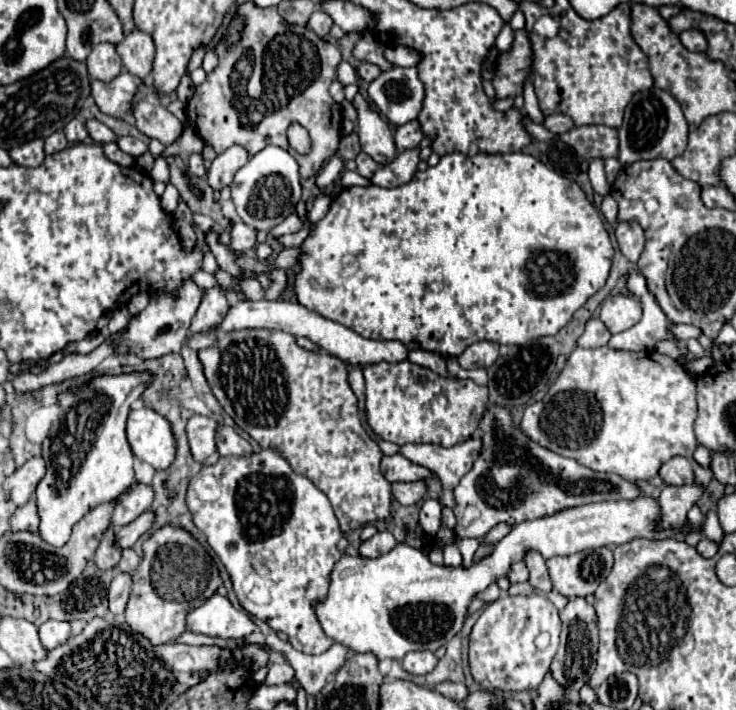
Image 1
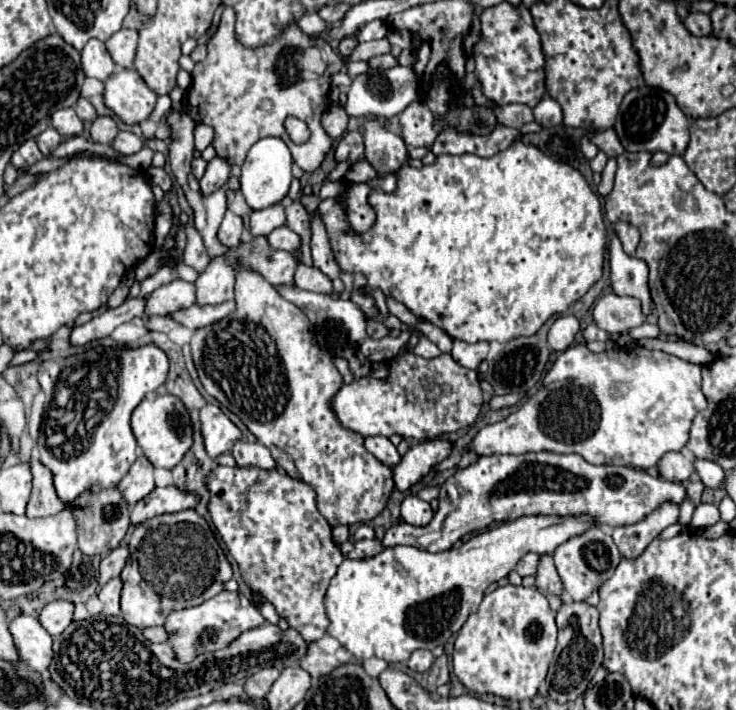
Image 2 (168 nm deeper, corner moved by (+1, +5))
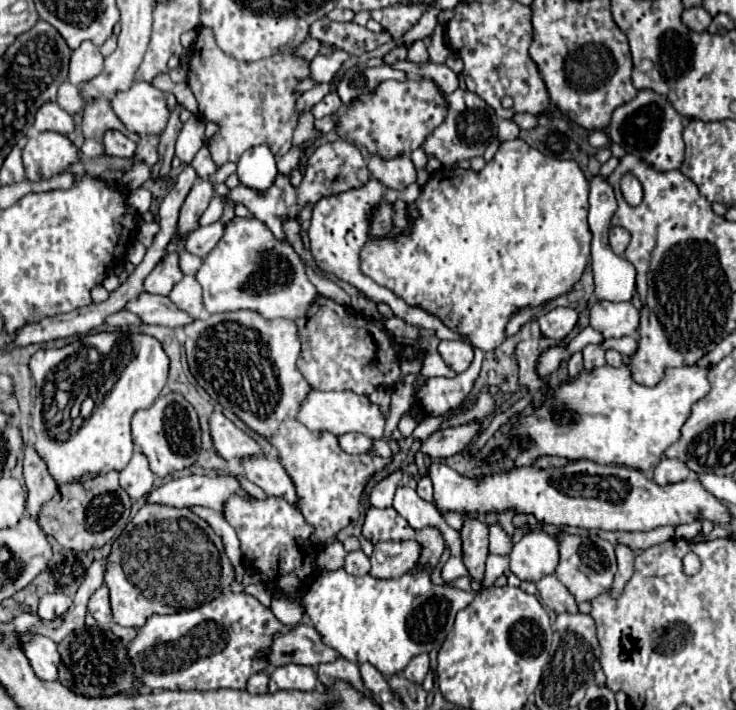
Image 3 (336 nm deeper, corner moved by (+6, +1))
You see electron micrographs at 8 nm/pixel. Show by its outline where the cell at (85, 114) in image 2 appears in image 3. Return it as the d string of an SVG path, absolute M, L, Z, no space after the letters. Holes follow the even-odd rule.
M64 83L60 85L60 93L58 93L58 105L70 113L70 115L78 115L84 111L84 101L80 99L80 91L78 87L74 87L72 83Z

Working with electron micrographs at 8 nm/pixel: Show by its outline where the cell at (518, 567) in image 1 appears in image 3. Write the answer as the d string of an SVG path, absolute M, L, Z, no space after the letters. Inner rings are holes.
M534 531L524 535L510 553L510 571L518 579L526 581L538 581L544 575L554 573L558 565L558 549L556 541L542 533Z

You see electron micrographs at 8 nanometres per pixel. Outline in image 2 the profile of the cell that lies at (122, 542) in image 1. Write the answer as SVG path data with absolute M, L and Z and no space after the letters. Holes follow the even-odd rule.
M169 485L163 489L153 489L147 497L143 497L141 501L137 501L131 507L131 523L139 525L155 515L175 513L175 511L197 507L199 499L201 497L197 493L185 493L183 489L177 489L175 485Z

